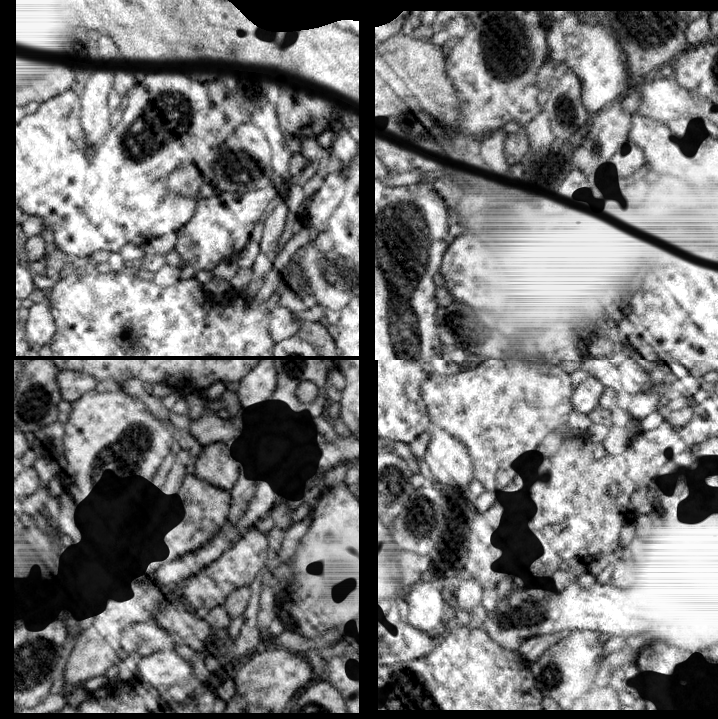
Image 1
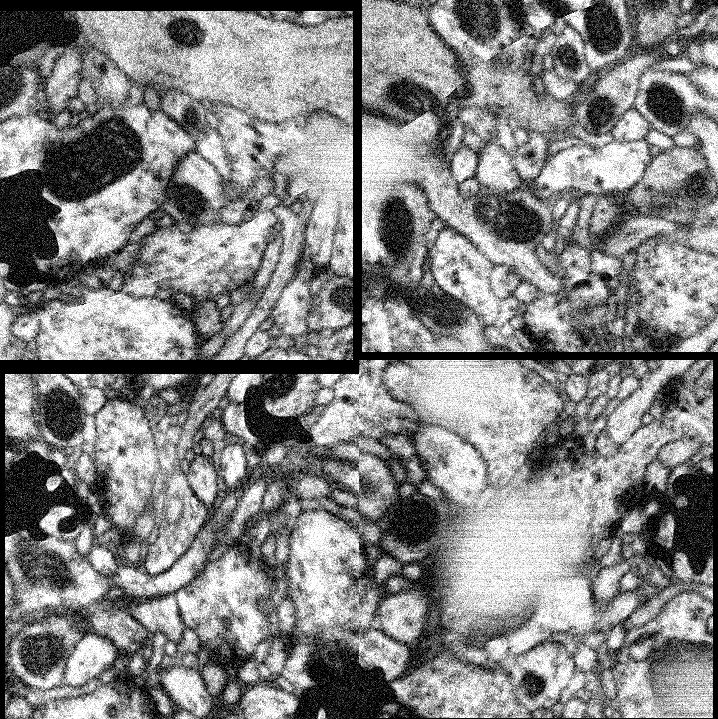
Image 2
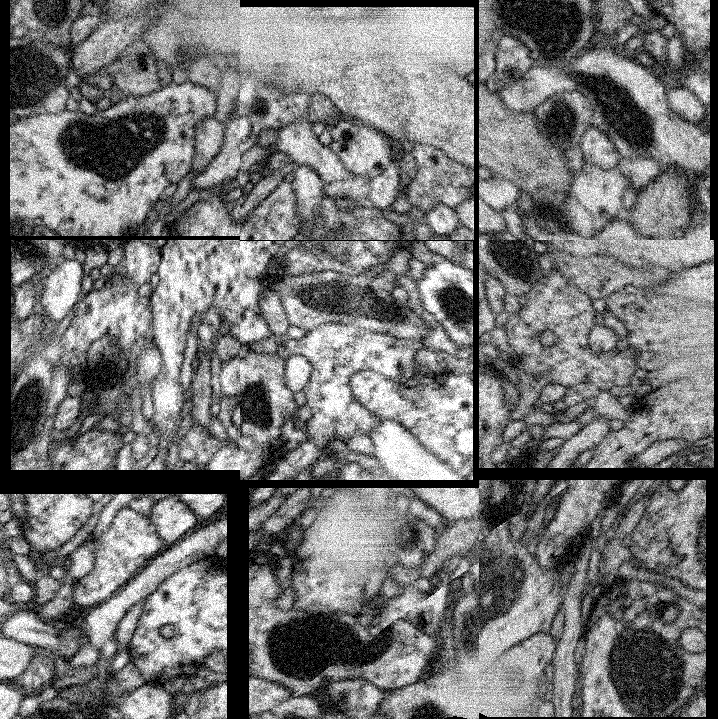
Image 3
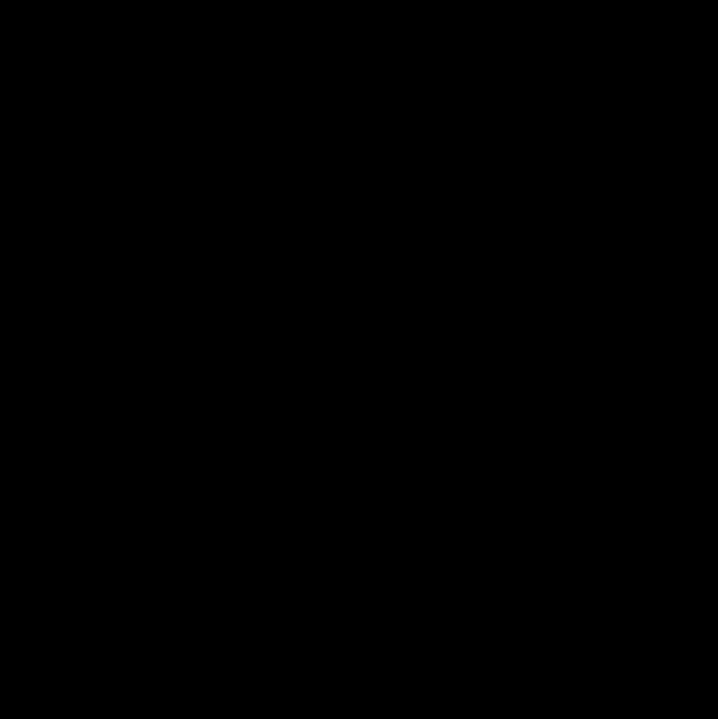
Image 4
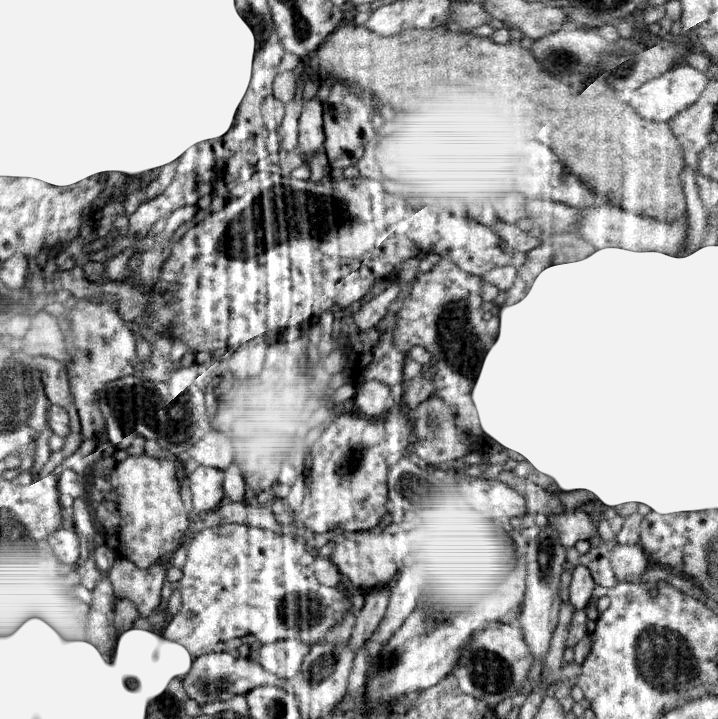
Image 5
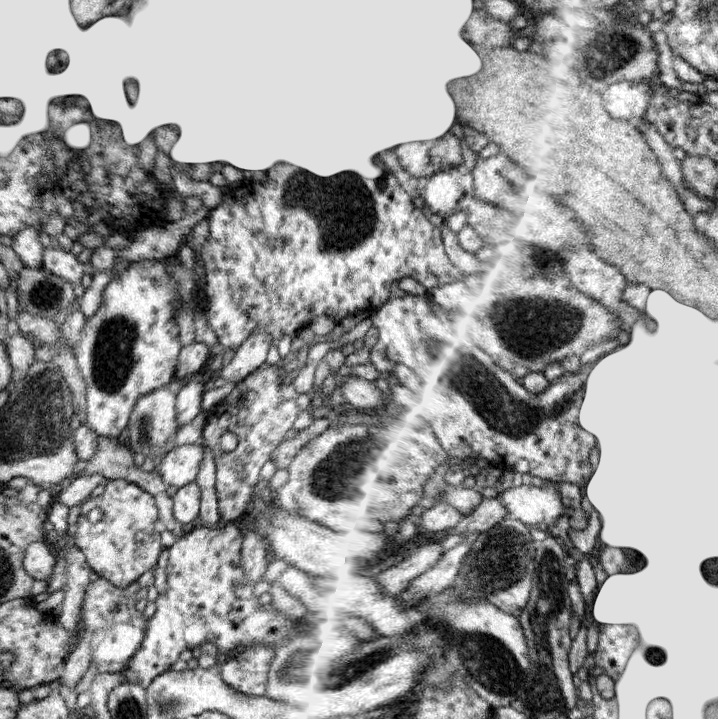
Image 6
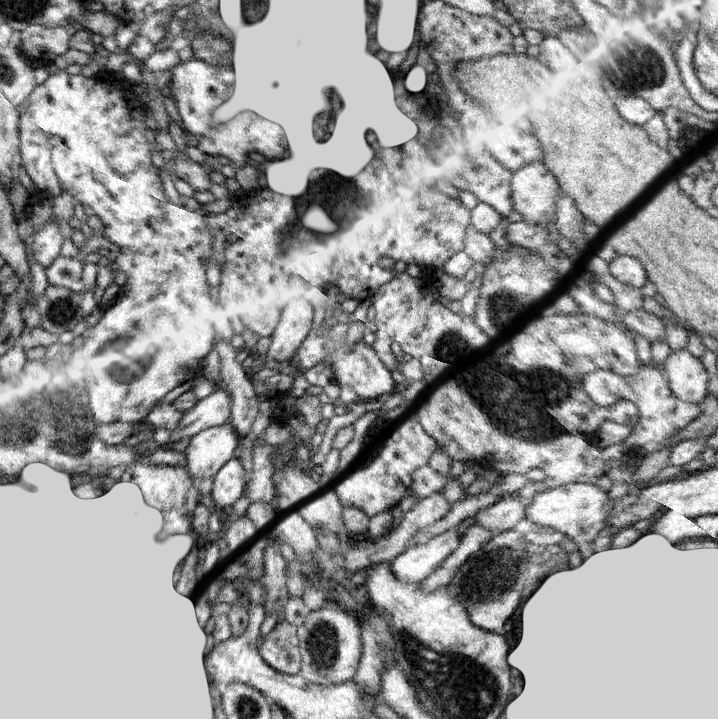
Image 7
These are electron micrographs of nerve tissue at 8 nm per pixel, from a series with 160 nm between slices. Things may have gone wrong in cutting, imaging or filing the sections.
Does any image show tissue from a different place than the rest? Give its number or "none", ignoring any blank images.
none

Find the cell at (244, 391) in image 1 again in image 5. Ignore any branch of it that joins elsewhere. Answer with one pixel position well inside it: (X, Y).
(247, 360)

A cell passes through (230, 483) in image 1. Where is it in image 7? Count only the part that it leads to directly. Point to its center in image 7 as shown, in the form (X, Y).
(228, 485)

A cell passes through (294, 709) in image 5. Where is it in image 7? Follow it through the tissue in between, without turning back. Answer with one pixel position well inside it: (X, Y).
(246, 710)

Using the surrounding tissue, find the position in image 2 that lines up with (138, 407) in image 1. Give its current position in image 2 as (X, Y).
(144, 418)

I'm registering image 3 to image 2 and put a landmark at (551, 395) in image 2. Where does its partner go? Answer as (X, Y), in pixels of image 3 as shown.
(528, 399)

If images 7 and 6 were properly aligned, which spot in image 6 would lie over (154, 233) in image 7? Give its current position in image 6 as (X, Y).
(124, 209)

